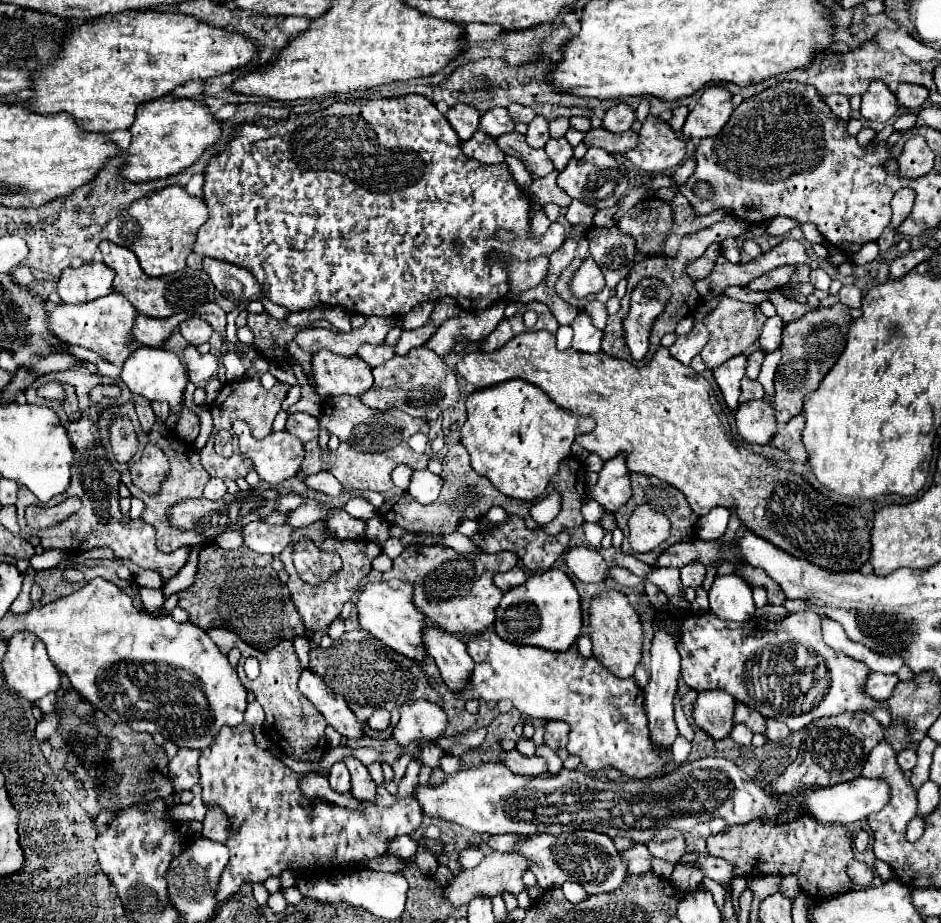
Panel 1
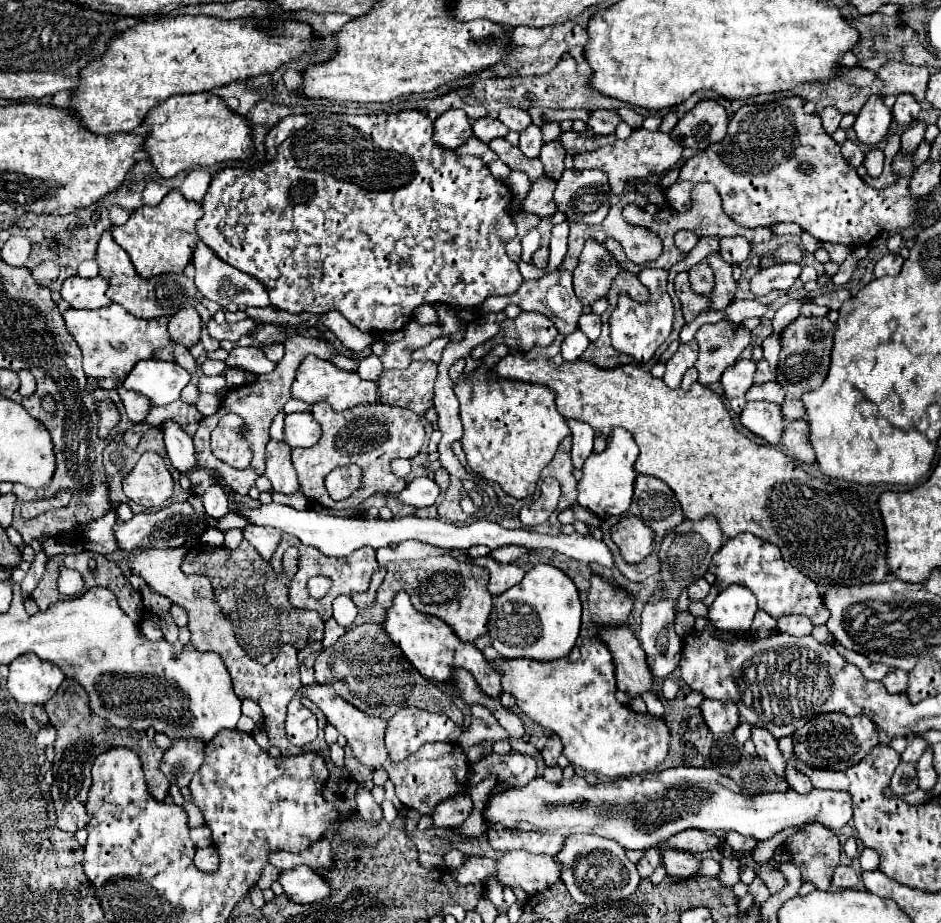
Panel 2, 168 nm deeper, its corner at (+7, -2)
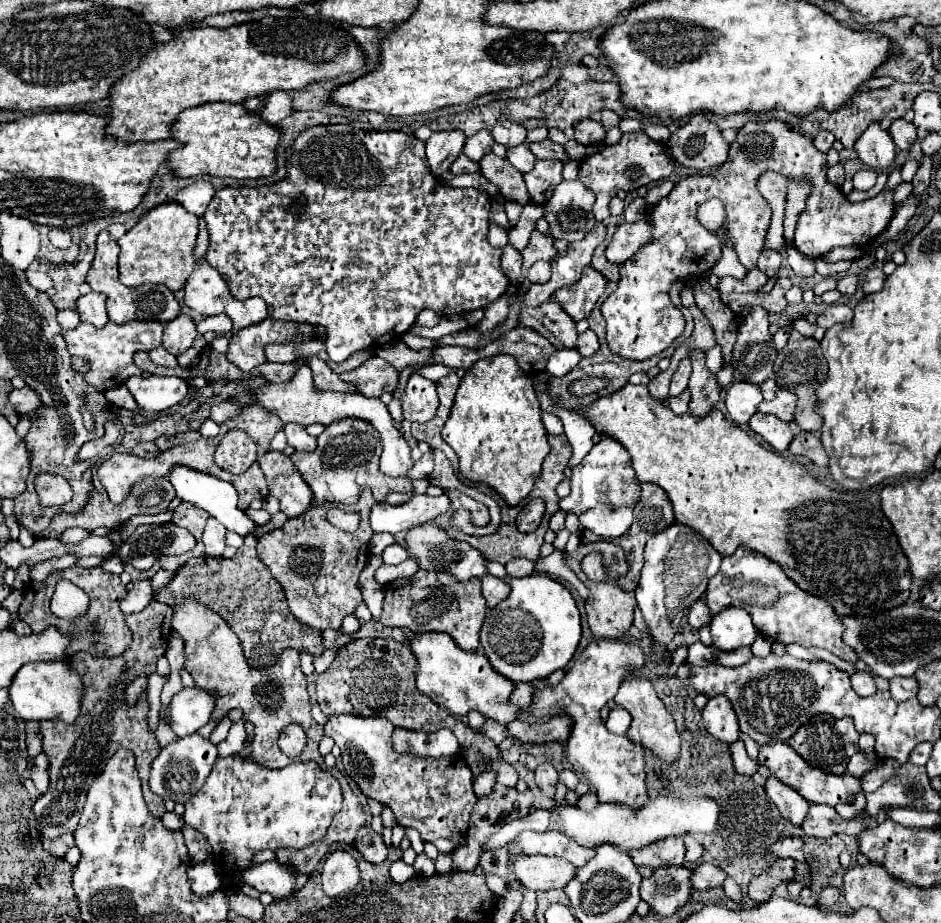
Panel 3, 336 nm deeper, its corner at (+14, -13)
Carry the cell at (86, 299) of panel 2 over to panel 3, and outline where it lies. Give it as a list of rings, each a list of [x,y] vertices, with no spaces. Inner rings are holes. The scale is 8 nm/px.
[[[90,292],[86,296],[80,296],[76,302],[76,310],[82,318],[82,322],[90,322],[96,328],[102,328],[108,324],[108,312],[106,312],[106,296]]]

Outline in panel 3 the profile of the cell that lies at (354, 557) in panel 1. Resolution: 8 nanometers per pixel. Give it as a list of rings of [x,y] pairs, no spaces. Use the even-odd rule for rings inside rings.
[[[364,490],[356,506],[350,506],[350,512],[360,514],[360,526],[356,532],[342,532],[332,526],[326,518],[328,508],[310,508],[298,518],[290,518],[282,528],[268,532],[258,540],[258,558],[280,582],[292,614],[302,620],[302,624],[316,628],[320,632],[334,628],[338,630],[344,616],[352,614],[362,604],[362,594],[358,588],[358,576],[364,570],[368,560],[368,542],[372,538],[370,528],[370,508],[376,504],[372,492]],[[318,576],[328,578],[328,590],[324,596],[316,596],[314,580]]]

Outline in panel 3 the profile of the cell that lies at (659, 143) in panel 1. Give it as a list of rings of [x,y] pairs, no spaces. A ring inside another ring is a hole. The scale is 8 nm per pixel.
[[[642,122],[642,130],[630,132],[630,134],[622,134],[622,138],[616,144],[604,146],[600,152],[584,158],[582,164],[580,164],[578,180],[588,190],[592,190],[594,196],[596,196],[596,202],[594,202],[594,218],[598,222],[602,222],[602,220],[606,220],[610,216],[608,202],[616,196],[618,190],[630,192],[630,190],[636,190],[640,186],[646,186],[646,184],[658,182],[658,180],[664,180],[664,178],[668,178],[672,174],[672,170],[676,166],[670,148],[666,144],[658,144],[658,142],[668,142],[668,138],[670,138],[668,126],[664,122]]]

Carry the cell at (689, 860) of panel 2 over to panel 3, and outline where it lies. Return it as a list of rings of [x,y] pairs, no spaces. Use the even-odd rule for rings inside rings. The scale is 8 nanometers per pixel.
[[[704,862],[692,870],[692,884],[694,884],[692,888],[694,890],[708,890],[708,888],[722,886],[724,880],[726,880],[726,872],[714,864]]]

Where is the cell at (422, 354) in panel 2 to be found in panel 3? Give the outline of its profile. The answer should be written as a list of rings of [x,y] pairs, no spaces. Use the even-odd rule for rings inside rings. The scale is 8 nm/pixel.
[[[390,342],[386,346],[376,348],[376,354],[380,358],[386,358],[386,362],[394,366],[398,372],[410,364],[426,364],[433,351],[434,349],[412,350],[404,342]]]

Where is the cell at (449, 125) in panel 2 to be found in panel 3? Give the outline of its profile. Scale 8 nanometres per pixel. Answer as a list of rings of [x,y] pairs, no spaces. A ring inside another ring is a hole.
[[[452,130],[452,132],[432,132],[432,136],[426,140],[426,156],[430,170],[440,176],[450,170],[452,162],[458,158],[466,142],[464,132]]]

